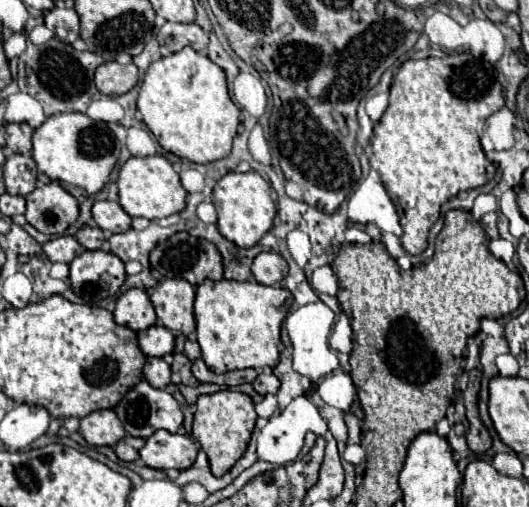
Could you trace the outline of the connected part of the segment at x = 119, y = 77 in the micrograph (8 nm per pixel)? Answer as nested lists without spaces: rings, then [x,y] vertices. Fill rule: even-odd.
[[[116,61],[102,63],[94,73],[94,84],[104,95],[124,95],[138,83],[138,67],[134,63],[120,65]]]

